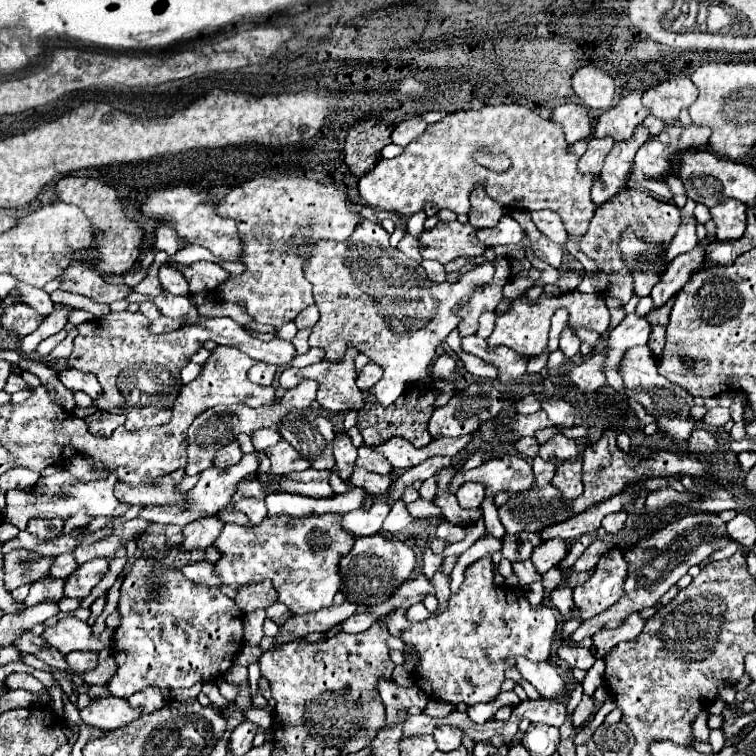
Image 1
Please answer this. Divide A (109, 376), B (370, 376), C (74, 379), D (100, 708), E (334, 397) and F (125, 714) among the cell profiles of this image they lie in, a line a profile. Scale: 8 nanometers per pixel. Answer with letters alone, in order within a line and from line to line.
A
B
C
D F
E

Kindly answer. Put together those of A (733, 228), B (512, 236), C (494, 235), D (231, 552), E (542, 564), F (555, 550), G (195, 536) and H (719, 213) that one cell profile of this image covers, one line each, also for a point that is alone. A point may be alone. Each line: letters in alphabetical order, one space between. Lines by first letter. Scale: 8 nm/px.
A H
B C
D
E F
G

